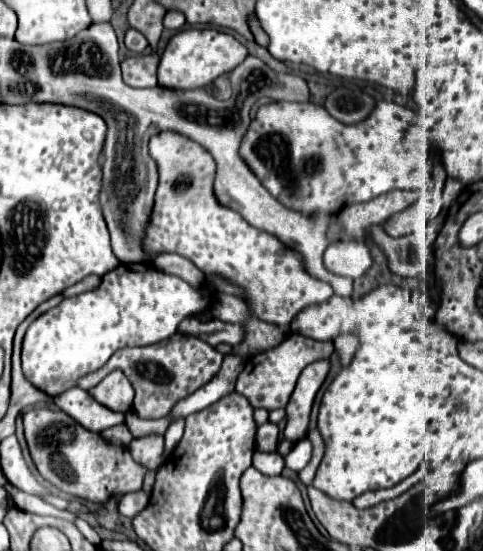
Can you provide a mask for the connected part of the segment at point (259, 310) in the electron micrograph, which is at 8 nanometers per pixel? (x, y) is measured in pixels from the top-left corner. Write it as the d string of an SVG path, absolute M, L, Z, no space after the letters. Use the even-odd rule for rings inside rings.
M159 132L151 137L148 147L151 157L157 163L159 184L154 197L151 222L145 230L147 236L143 238L143 250L147 250L147 254L157 256L163 252L175 252L189 258L205 276L221 276L227 282L233 282L235 286L243 288L243 300L251 304L251 310L259 320L279 326L291 324L293 316L297 316L299 310L303 310L305 306L319 304L325 298L333 296L333 288L327 282L313 278L305 270L305 264L301 262L303 258L295 250L287 248L273 234L253 228L237 212L217 202L213 194L215 162L203 146L177 132Z

